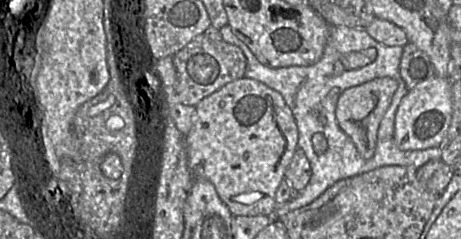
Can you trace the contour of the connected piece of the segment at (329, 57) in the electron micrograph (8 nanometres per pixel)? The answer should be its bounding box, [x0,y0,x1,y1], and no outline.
[219,25,441,220]

